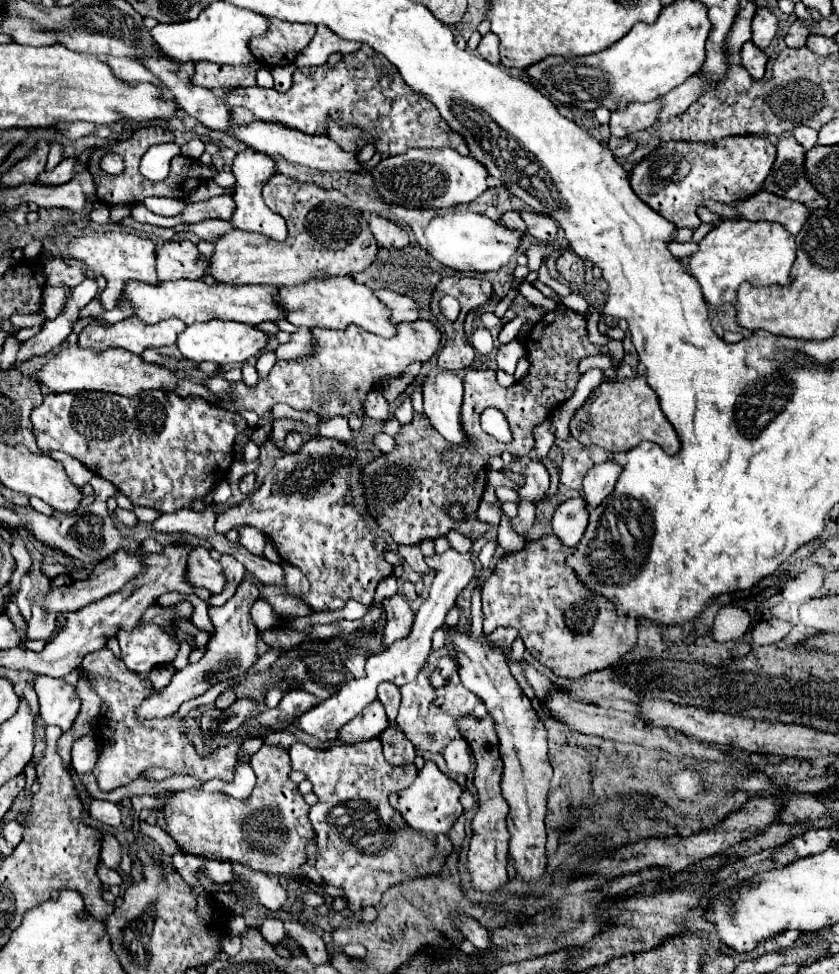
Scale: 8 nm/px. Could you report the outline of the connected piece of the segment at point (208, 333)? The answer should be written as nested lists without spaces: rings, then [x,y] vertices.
[[[212,320],[212,322],[196,322],[184,328],[184,332],[178,336],[178,350],[182,352],[184,358],[192,362],[214,362],[218,366],[232,366],[232,364],[242,364],[252,356],[258,356],[262,348],[266,346],[268,336],[250,326],[250,324],[240,324],[240,322],[222,322],[222,320]]]

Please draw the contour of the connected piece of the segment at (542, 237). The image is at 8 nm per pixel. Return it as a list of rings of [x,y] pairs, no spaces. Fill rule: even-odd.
[[[520,212],[520,216],[528,226],[528,234],[534,236],[538,242],[550,244],[556,240],[556,234],[558,234],[556,220],[552,220],[546,214],[536,214],[536,212]]]

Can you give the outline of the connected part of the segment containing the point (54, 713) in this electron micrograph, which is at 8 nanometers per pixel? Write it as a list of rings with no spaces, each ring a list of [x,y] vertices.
[[[38,676],[36,678],[36,694],[40,702],[40,716],[44,724],[58,726],[66,732],[80,710],[80,700],[76,696],[76,688],[66,684],[62,678]]]

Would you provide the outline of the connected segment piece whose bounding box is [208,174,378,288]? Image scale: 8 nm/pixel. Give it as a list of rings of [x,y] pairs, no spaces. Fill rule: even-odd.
[[[276,174],[264,186],[262,196],[266,206],[286,220],[288,238],[276,242],[262,234],[234,236],[234,232],[226,232],[216,240],[208,266],[208,274],[218,282],[230,286],[270,284],[280,288],[302,284],[314,276],[350,276],[374,262],[378,246],[368,222],[342,192],[302,184],[284,174]]]

